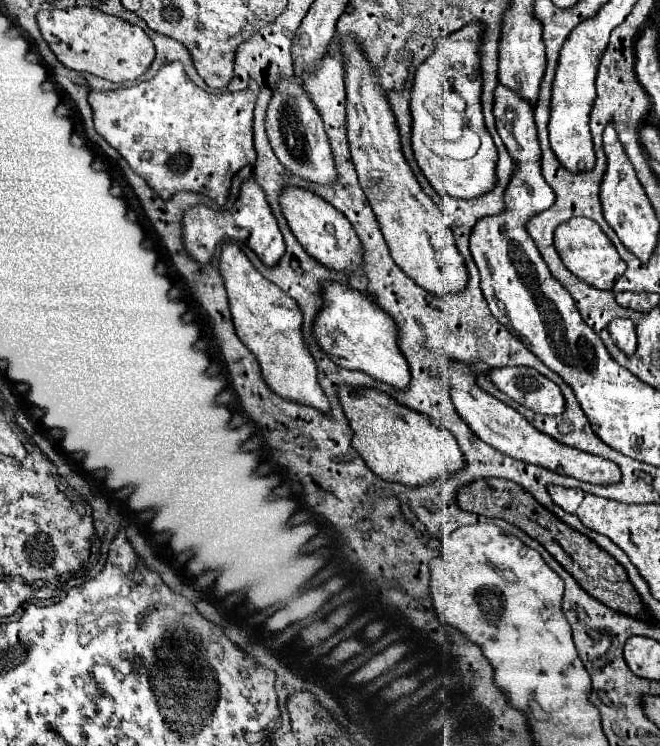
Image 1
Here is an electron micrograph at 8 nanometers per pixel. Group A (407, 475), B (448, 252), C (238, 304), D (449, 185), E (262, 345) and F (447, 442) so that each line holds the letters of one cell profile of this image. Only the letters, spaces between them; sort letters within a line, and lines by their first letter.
A F
B
C E
D

